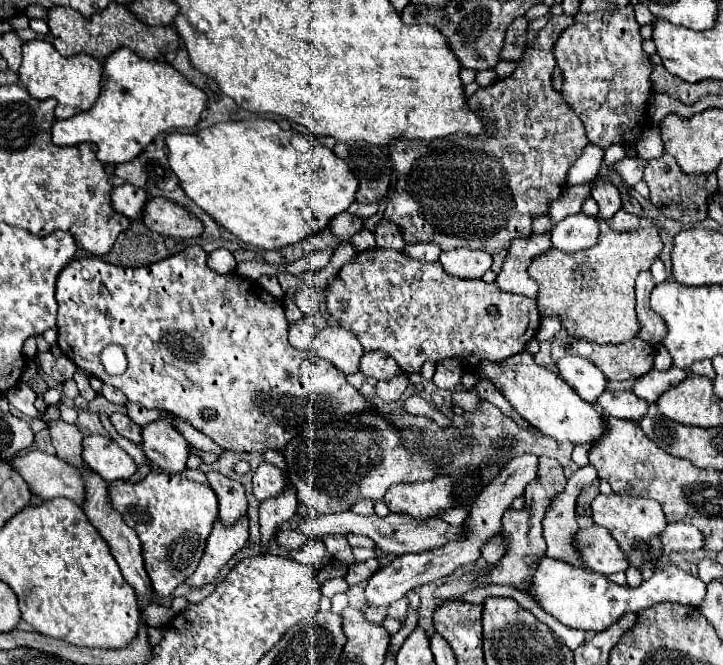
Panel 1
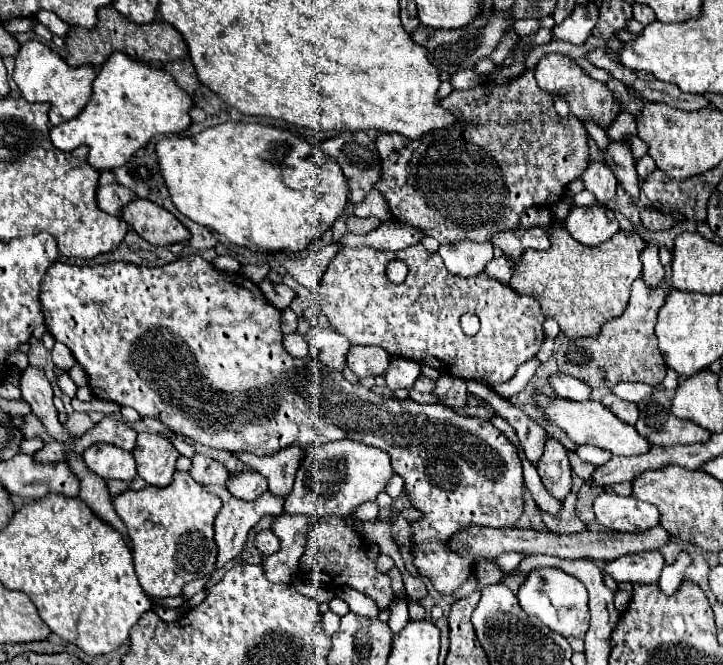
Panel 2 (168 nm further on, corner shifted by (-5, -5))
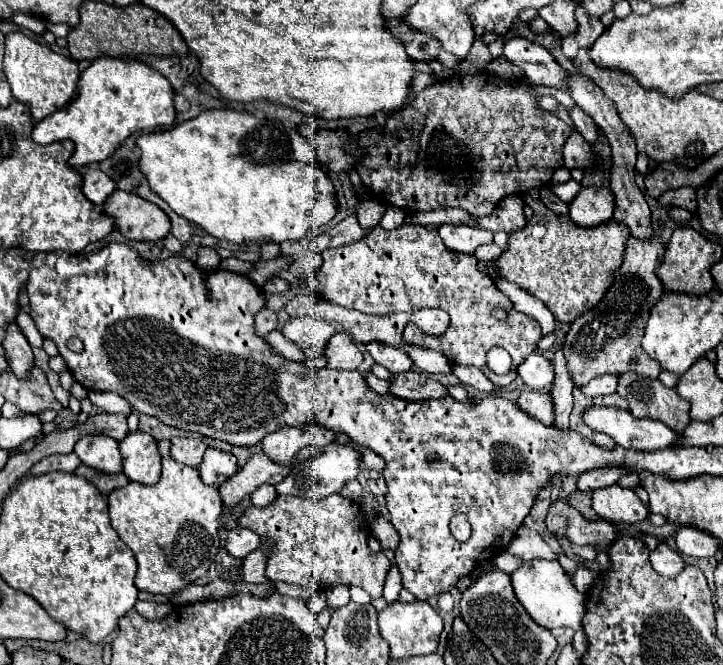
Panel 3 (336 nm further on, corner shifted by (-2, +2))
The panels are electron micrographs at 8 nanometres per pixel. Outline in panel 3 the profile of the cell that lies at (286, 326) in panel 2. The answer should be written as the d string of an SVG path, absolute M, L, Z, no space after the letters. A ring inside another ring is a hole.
M263 308L263 312L259 312L257 316L257 330L261 336L267 336L271 330L277 328L277 312Z

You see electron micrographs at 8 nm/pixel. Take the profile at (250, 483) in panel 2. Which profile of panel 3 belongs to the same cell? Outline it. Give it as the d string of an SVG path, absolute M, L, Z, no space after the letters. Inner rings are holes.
M209 448L203 456L203 464L199 466L199 476L205 484L219 486L227 482L231 476L239 472L237 458L229 452L221 452L215 448Z

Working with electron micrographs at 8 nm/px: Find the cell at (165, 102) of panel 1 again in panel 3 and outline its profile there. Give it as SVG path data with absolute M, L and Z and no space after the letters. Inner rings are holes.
M99 56L81 74L77 96L65 108L35 124L33 140L37 144L53 144L63 140L75 142L75 152L69 162L75 168L103 162L131 134L155 126L173 126L177 118L173 98L175 90L171 82L155 68L139 60Z

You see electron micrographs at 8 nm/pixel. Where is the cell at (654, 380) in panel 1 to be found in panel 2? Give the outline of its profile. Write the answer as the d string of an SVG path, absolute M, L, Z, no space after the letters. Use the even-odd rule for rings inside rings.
M618 383L618 385L614 385L610 391L612 391L616 397L624 399L624 401L634 401L634 403L638 403L638 401L642 401L644 397L648 397L648 395L654 391L654 387L650 387L650 385L646 385L646 383Z

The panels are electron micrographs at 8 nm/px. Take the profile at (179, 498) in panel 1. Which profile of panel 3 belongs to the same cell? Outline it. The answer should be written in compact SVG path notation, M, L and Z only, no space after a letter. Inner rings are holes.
M163 458L163 474L155 486L143 486L129 482L125 488L113 490L109 494L109 516L111 526L117 530L121 540L133 550L137 560L135 586L151 594L171 594L175 588L185 588L195 582L199 576L205 576L211 562L215 560L221 542L219 542L219 516L223 504L215 486L203 484L199 472L185 464L175 462L173 458Z

